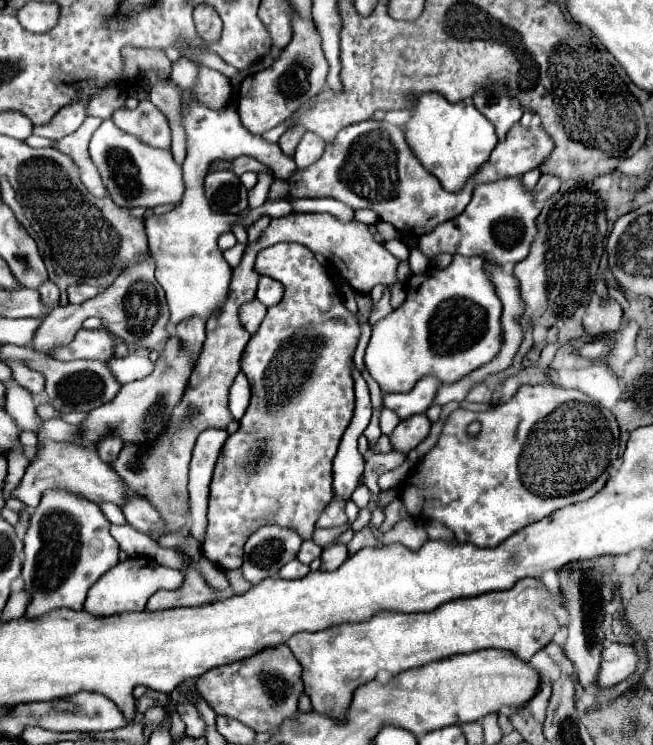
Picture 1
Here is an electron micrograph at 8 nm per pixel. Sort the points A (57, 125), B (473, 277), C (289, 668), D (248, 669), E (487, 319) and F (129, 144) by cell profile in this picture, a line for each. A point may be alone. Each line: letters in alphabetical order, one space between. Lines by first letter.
A
B E
C D
F

